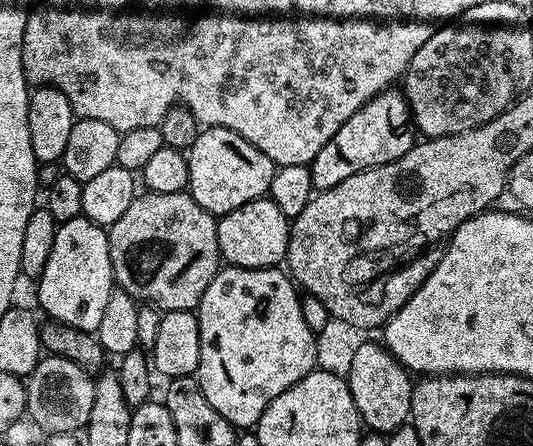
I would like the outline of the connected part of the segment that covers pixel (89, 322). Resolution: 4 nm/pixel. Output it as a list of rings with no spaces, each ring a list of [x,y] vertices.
[[[83,215],[59,225],[38,287],[36,296],[40,299],[41,313],[44,311],[55,323],[95,334],[114,287],[107,231]]]

